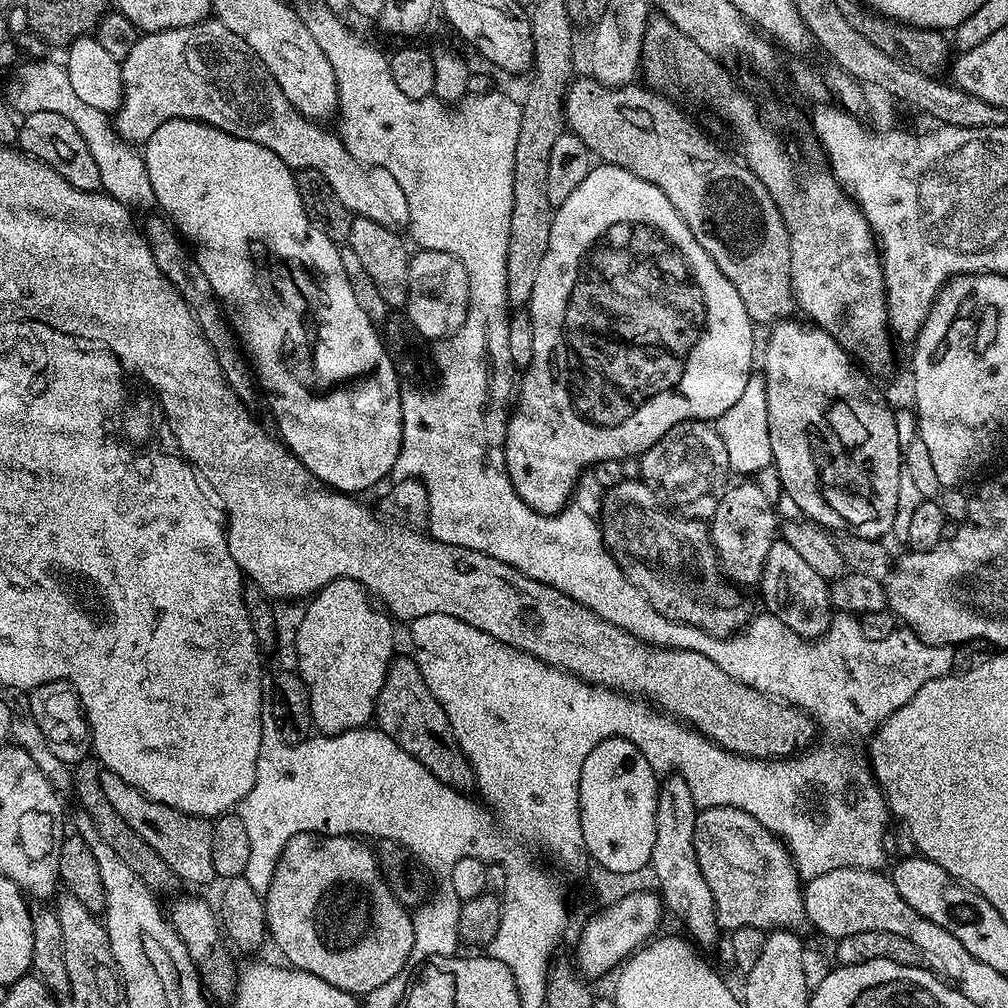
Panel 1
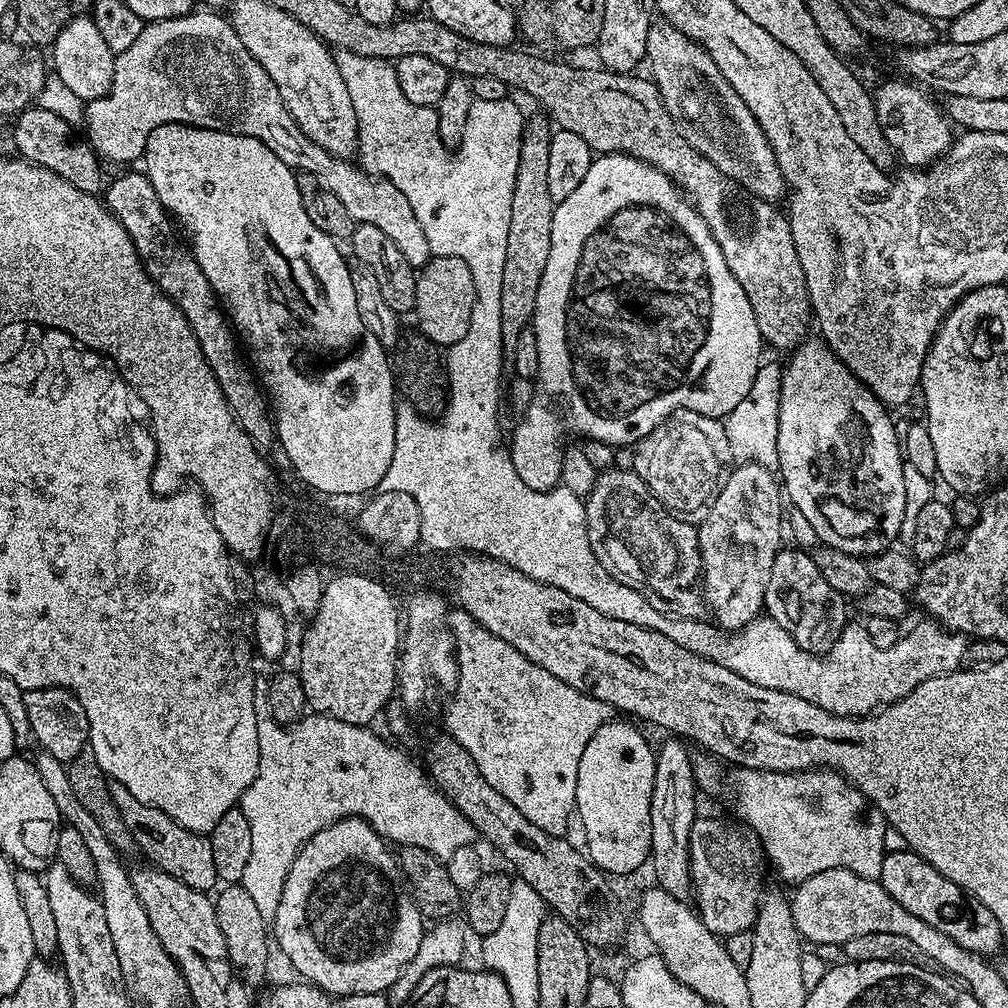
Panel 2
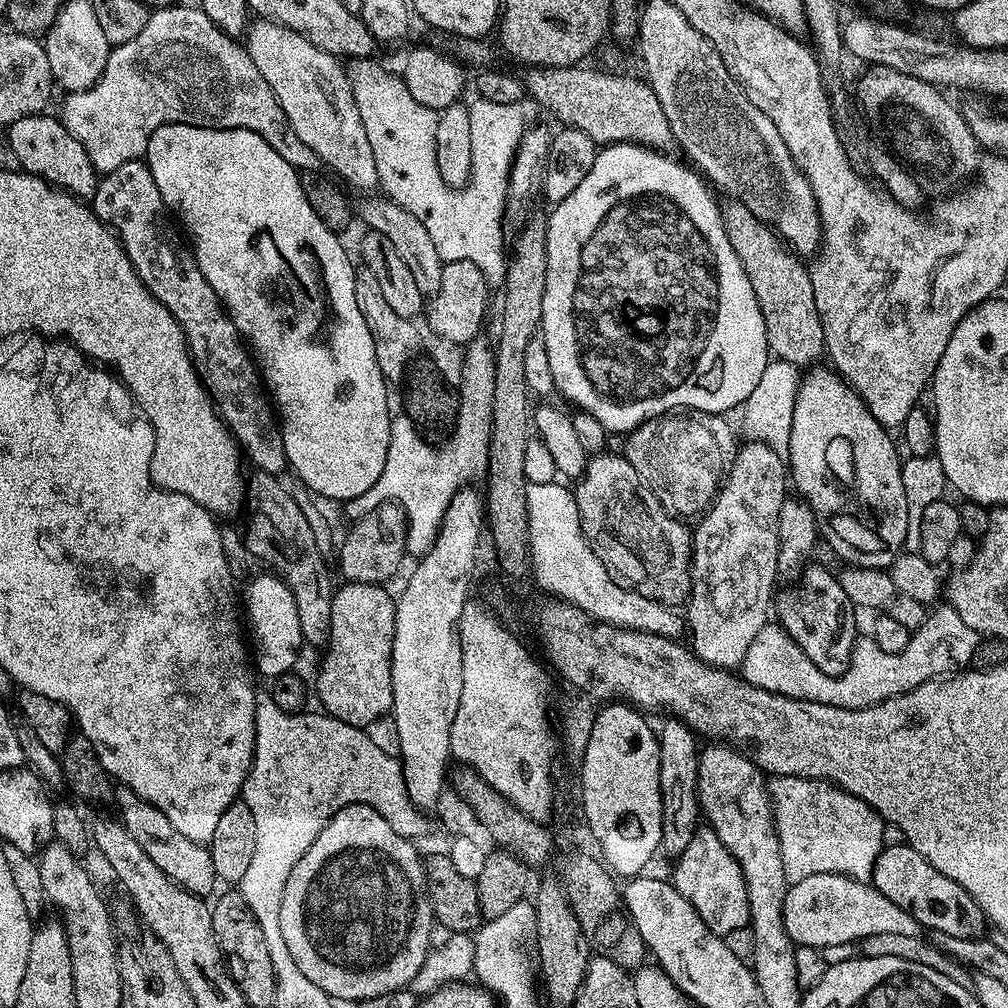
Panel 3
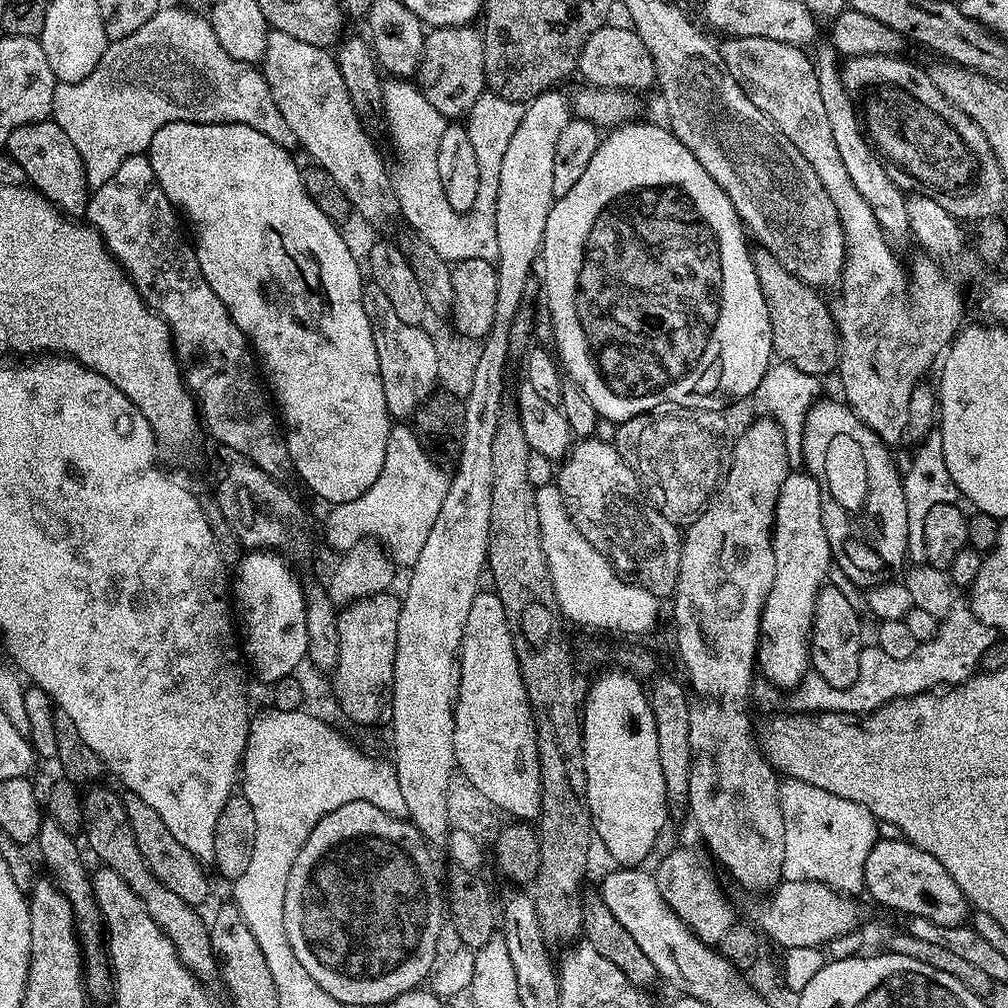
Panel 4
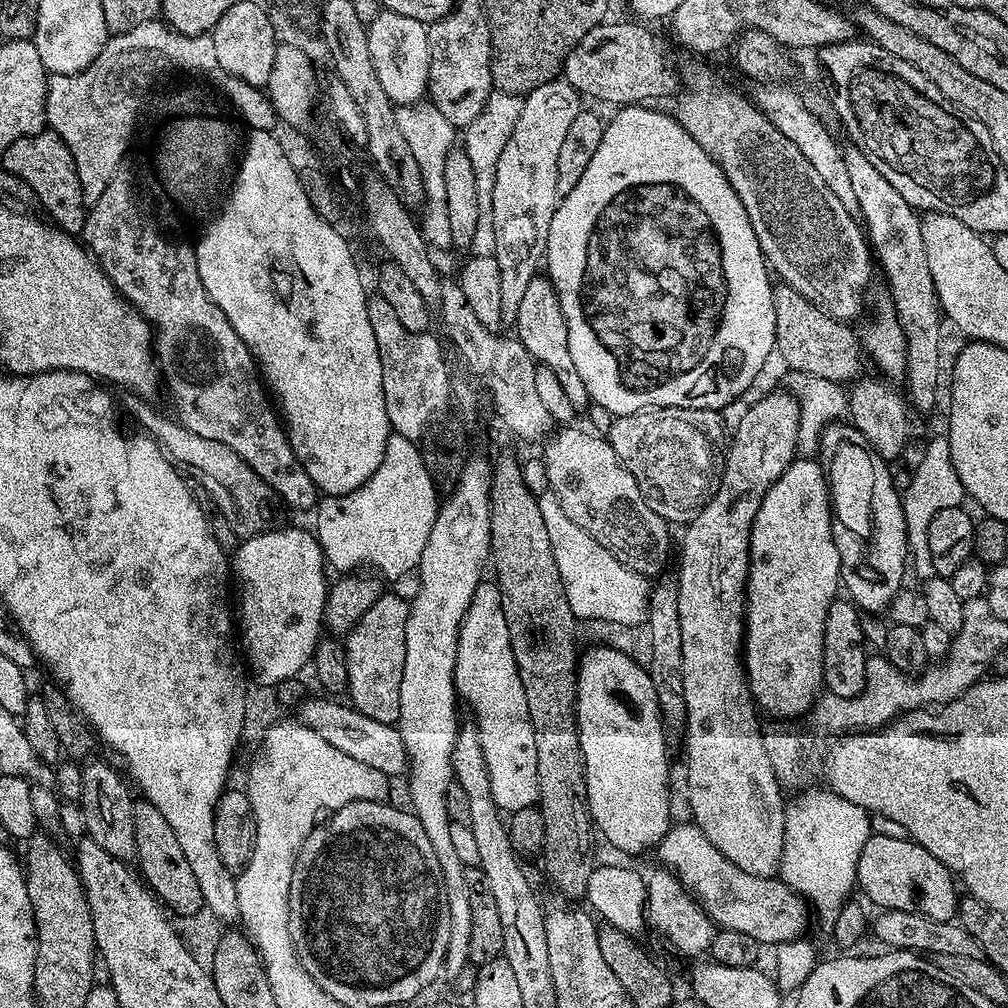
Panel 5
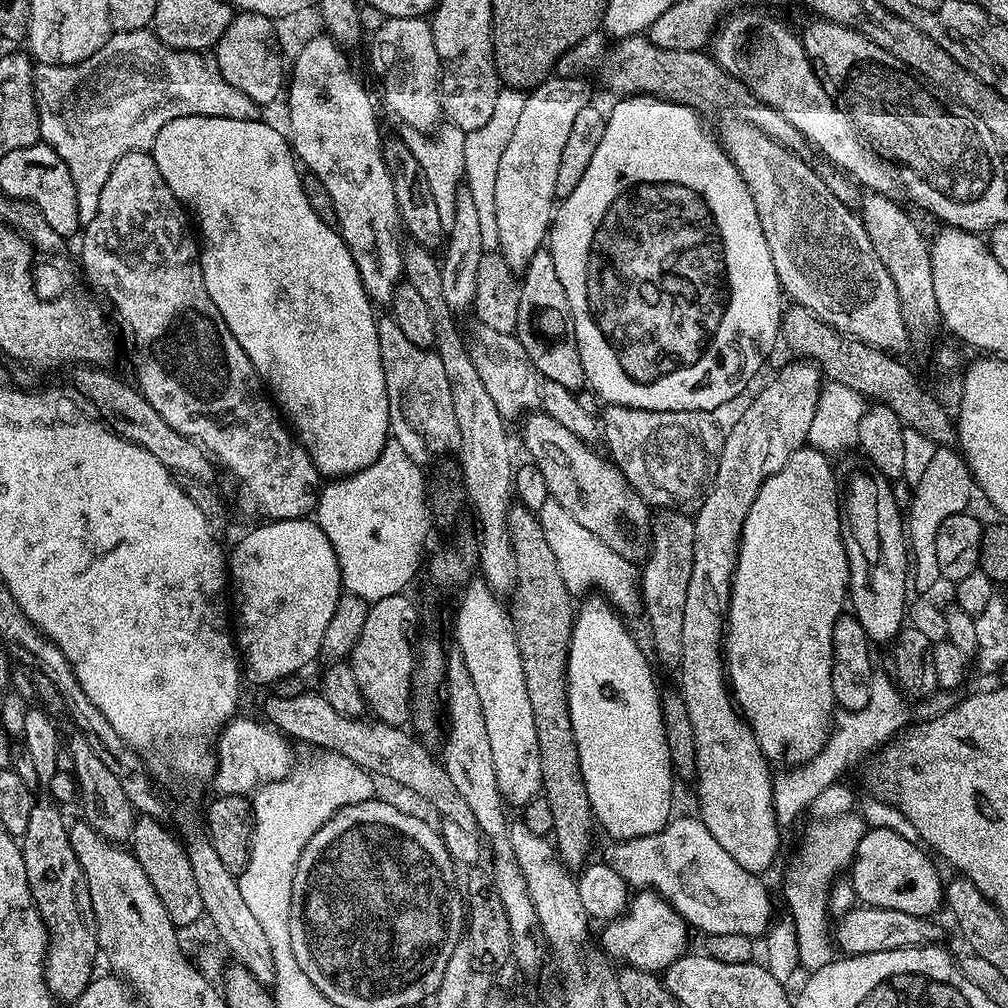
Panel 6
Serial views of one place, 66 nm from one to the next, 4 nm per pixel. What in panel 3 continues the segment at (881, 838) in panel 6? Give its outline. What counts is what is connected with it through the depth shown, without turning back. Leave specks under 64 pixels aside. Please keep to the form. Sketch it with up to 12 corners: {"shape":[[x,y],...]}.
{"shape":[[907,842],[882,848],[870,883],[928,928],[985,931],[984,912]]}

